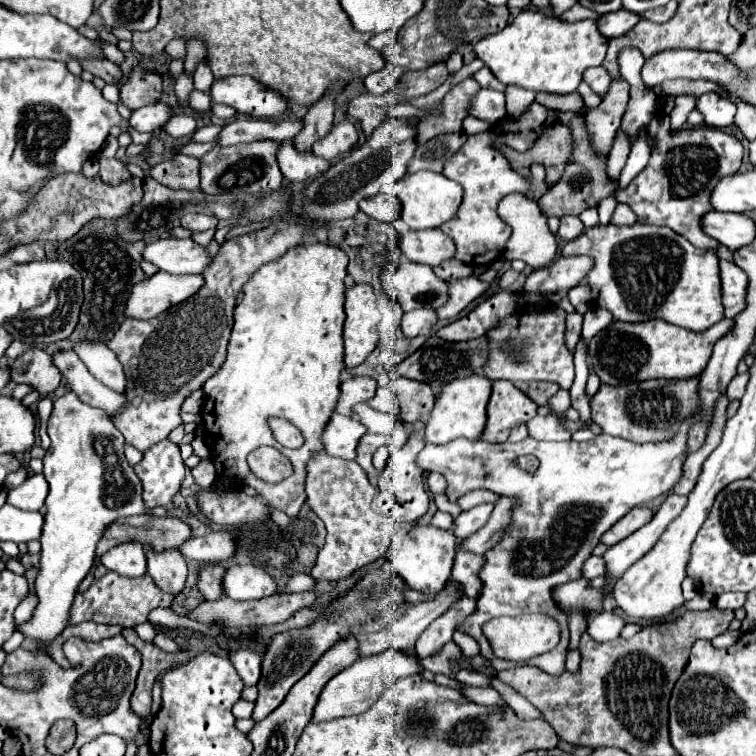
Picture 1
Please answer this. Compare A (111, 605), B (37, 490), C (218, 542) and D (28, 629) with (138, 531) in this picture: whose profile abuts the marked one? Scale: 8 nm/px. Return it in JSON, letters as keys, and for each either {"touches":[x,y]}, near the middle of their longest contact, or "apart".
{"A":"apart","B":"apart","C":{"touches":[183,542]},"D":{"touches":[111,524]}}

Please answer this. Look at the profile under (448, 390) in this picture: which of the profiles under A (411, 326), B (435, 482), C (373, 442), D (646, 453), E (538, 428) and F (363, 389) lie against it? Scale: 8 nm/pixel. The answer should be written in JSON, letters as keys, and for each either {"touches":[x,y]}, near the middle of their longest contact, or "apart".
{"A":"apart","B":"apart","C":"apart","D":{"touches":[451,441]},"E":"apart","F":"apart"}

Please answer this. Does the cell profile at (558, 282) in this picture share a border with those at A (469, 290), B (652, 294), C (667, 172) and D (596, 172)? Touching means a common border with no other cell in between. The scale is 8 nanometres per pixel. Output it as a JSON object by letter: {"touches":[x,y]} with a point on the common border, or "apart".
{"A":"apart","B":{"touches":[582,254]},"C":"apart","D":"apart"}

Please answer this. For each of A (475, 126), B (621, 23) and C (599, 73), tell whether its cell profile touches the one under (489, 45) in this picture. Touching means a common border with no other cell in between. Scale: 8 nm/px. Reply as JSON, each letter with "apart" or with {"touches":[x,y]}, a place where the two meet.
{"A":"apart","B":{"touches":[599,31]},"C":{"touches":[587,69]}}

